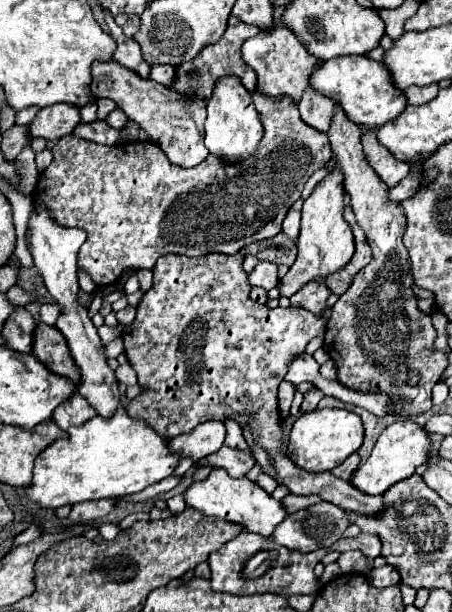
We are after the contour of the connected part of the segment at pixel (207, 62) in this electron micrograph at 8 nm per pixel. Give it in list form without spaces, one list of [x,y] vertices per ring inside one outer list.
[[[230,16],[228,18],[228,28],[224,32],[224,36],[212,44],[212,46],[206,46],[194,60],[190,62],[184,62],[180,66],[176,66],[176,78],[172,82],[172,86],[168,90],[172,92],[178,92],[178,94],[184,94],[186,98],[202,98],[204,102],[210,100],[210,94],[214,90],[214,84],[216,80],[220,80],[222,76],[238,76],[246,90],[252,92],[256,88],[256,74],[252,68],[248,68],[240,56],[240,48],[244,44],[246,38],[258,34],[258,28],[256,26],[250,26],[250,24],[244,24],[240,18],[236,16]]]

